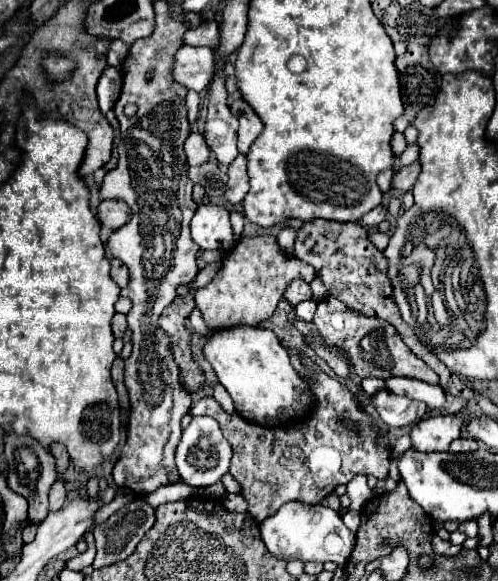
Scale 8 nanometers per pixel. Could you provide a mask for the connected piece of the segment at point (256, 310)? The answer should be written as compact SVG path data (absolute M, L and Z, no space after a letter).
M242 237L234 249L224 255L222 267L214 279L194 293L196 309L200 309L210 331L230 329L234 325L258 327L272 317L278 301L284 297L286 287L296 277L310 283L316 277L316 271L308 263L282 253L274 237Z

